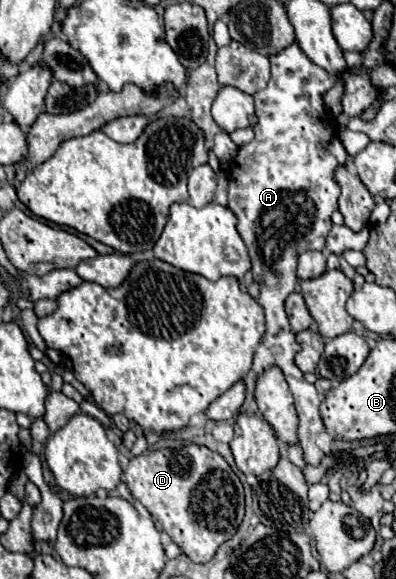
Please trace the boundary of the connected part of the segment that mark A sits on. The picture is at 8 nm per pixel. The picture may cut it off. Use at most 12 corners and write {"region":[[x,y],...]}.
{"region":[[298,45],[272,55],[254,139],[230,165],[262,343],[292,389],[308,465],[318,391],[284,313],[300,253],[326,249],[348,159]]}

